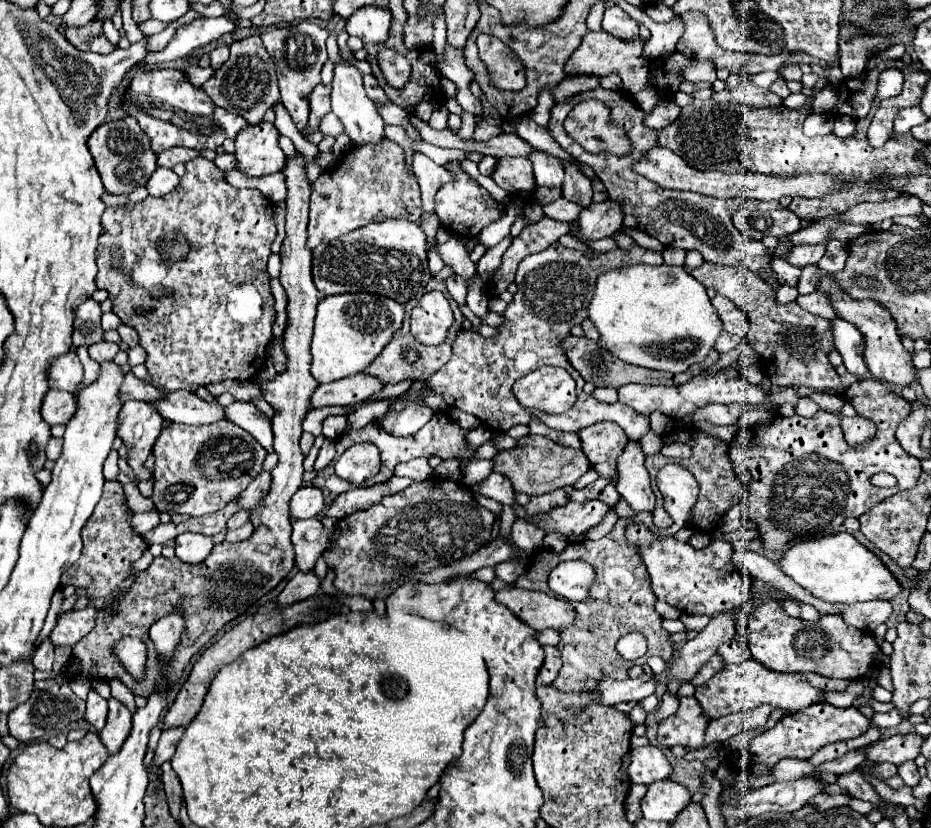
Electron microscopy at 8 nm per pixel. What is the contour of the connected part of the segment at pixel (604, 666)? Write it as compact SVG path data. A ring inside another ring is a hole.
M642 512L632 519L619 518L613 529L600 539L600 541L586 540L581 542L568 543L562 553L556 553L552 549L540 549L530 555L526 571L516 579L514 587L530 589L530 591L544 591L552 593L548 587L548 575L550 571L560 562L570 560L582 560L594 567L596 577L590 585L590 597L582 603L572 603L576 609L576 623L572 627L558 629L560 643L558 649L562 653L562 669L558 677L554 679L554 687L560 691L578 691L580 687L596 687L602 677L610 677L616 681L628 679L628 669L632 665L644 665L648 657L658 655L664 661L670 661L674 655L674 643L670 643L670 633L662 629L662 617L656 613L654 603L656 595L652 593L648 585L648 571L640 559L640 551L626 541L626 528L632 522L644 524L656 537L668 537L674 535L672 527L658 529L653 523L653 513ZM616 543L616 545L614 545ZM628 631L640 631L644 633L648 641L648 651L644 657L636 661L626 661L616 651L616 641L626 635Z

